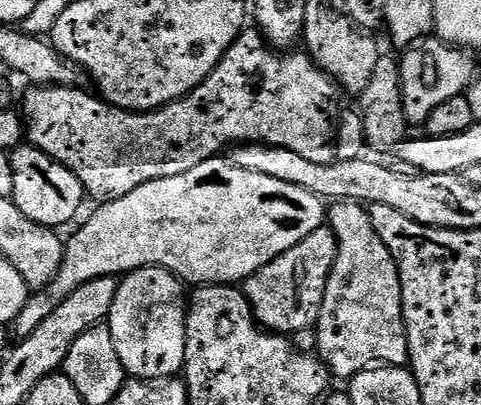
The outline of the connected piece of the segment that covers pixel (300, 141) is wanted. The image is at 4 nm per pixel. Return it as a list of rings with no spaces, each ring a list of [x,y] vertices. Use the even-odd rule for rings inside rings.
[[[245,28],[222,56],[218,68],[198,88],[185,98],[161,106],[159,110],[123,110],[111,106],[95,93],[75,86],[32,86],[23,91],[22,118],[26,123],[26,138],[46,156],[58,160],[84,186],[85,195],[93,203],[122,200],[134,188],[150,180],[166,176],[182,176],[190,168],[198,168],[206,160],[223,155],[237,144],[261,142],[264,146],[285,146],[290,152],[313,161],[314,164],[330,164],[336,157],[336,124],[340,121],[342,91],[336,81],[322,72],[307,53],[277,52],[264,40],[256,28]]]

